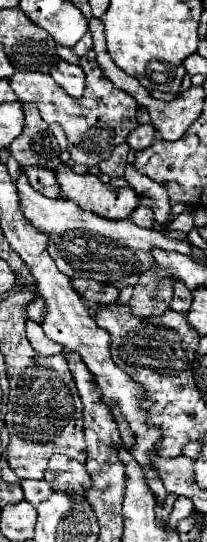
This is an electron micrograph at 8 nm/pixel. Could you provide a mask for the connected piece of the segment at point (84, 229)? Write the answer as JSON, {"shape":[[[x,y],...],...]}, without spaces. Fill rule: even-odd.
{"shape":[[[20,169],[16,181],[20,209],[24,217],[40,231],[50,235],[48,253],[56,261],[58,269],[68,277],[88,277],[102,283],[112,283],[116,289],[124,289],[128,285],[136,285],[138,277],[152,267],[150,249],[160,247],[164,251],[180,251],[190,255],[190,245],[184,241],[176,241],[166,237],[156,229],[138,227],[130,217],[124,221],[112,221],[98,217],[94,213],[82,211],[74,201],[66,199],[48,199],[42,197],[36,189],[30,189],[26,181],[26,173]],[[76,231],[76,233],[68,233]]]}

